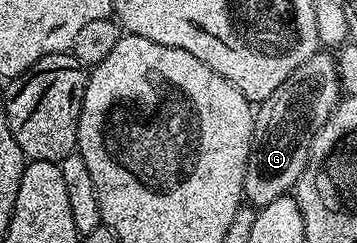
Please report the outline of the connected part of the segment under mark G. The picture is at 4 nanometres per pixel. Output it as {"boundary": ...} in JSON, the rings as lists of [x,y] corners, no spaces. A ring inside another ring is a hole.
{"boundary":[[[316,53],[301,65],[291,95],[271,95],[254,112],[255,124],[243,182],[243,198],[252,208],[269,205],[269,201],[277,201],[277,197],[294,188],[307,164],[315,131],[321,129],[329,113],[339,104],[341,88],[336,60],[323,54]]]}

